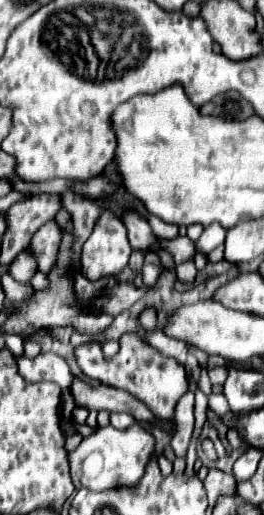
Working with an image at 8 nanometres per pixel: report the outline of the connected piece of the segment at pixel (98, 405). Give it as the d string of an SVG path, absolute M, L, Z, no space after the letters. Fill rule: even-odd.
M73 380L71 386L71 394L75 396L75 404L85 406L89 410L109 410L109 412L125 412L135 416L137 422L147 422L153 426L159 426L161 430L175 434L175 420L161 420L157 418L147 406L143 406L137 398L131 398L131 394L127 394L125 390L115 390L109 386L99 386L99 388L91 388L89 384L81 382L81 380Z

